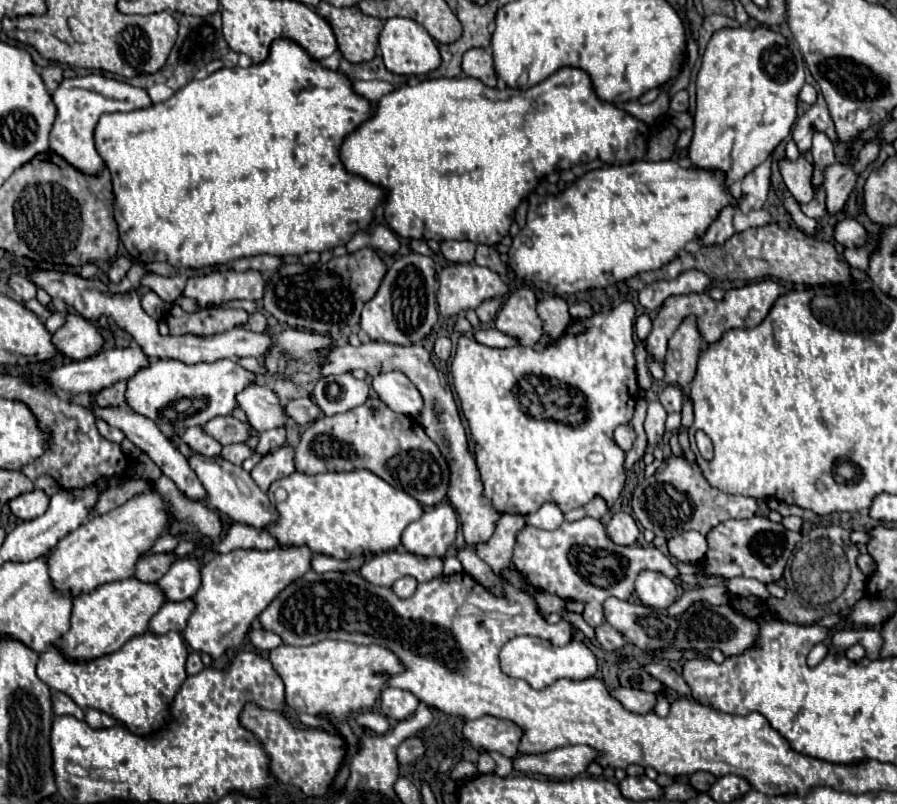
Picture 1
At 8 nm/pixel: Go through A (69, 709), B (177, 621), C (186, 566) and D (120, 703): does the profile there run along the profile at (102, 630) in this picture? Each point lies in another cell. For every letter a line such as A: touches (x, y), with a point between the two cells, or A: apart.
A: apart
B: touches (153, 615)
C: touches (161, 591)
D: touches (102, 655)

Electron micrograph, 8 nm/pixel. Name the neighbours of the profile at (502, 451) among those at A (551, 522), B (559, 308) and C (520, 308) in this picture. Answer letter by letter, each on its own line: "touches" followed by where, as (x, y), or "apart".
A: touches (546, 503)
B: touches (564, 333)
C: touches (527, 346)

